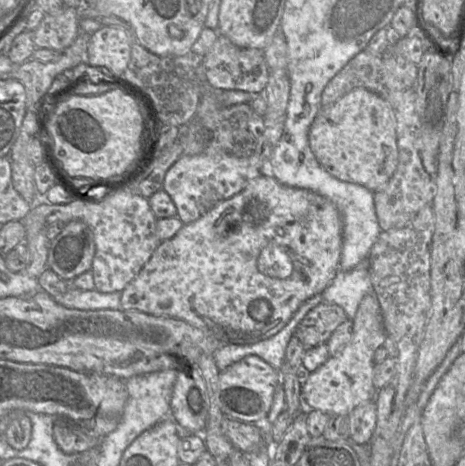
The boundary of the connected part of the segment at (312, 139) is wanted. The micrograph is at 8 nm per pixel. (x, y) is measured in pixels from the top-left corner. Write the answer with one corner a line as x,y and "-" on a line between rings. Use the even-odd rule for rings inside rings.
356,88
332,105
322,107
308,134
311,151
319,164
333,177
375,192
392,177
398,164
396,118
390,104
378,94
365,88

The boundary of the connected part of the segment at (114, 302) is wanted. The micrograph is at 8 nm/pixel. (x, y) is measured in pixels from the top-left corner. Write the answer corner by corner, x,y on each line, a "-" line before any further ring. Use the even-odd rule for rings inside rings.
70,283
70,289
64,294
53,296
60,305
78,310
117,310
121,309
121,293
101,293
96,289
81,290

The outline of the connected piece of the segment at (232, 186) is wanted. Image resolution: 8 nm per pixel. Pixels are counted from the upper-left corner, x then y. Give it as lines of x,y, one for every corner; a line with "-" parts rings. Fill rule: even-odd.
253,153
248,157
228,154
182,155
167,171
163,190
171,197
177,208
177,217
183,224
198,220
222,201
241,192
248,183
267,170
267,162

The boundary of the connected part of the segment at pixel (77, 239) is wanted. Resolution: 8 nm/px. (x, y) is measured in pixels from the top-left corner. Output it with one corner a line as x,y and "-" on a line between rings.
73,220
51,241
47,266
60,278
71,282
91,270
94,256
93,232
84,222

